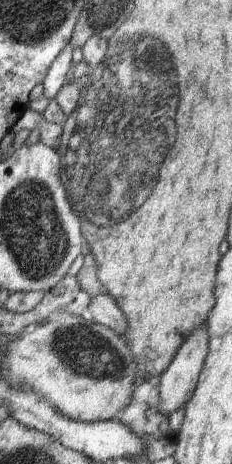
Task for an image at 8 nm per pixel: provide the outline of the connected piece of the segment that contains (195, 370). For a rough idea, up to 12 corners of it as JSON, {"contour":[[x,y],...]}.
{"contour":[[204,322],[156,379],[168,418],[193,395],[209,351]]}

